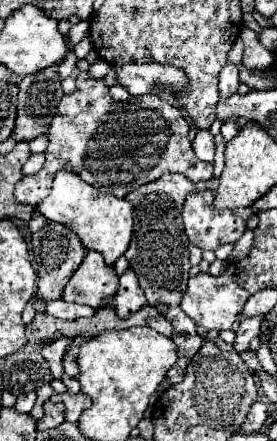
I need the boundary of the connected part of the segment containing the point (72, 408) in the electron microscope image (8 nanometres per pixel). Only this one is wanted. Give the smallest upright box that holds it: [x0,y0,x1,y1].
[54,392,92,422]

